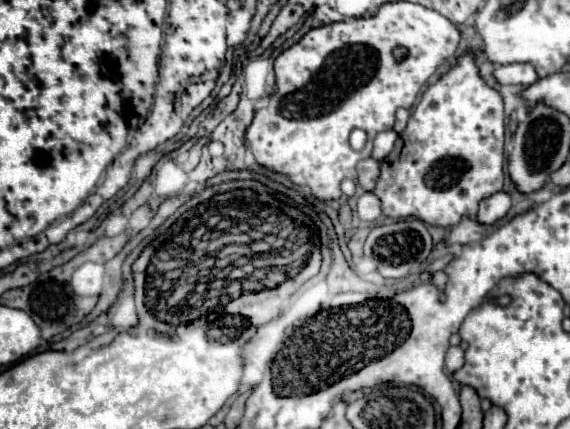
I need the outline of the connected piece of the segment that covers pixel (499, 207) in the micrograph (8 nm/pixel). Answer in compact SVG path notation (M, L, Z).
M500 191L488 199L484 199L480 203L480 209L478 209L478 223L482 225L494 225L496 221L500 221L510 209L510 195Z

